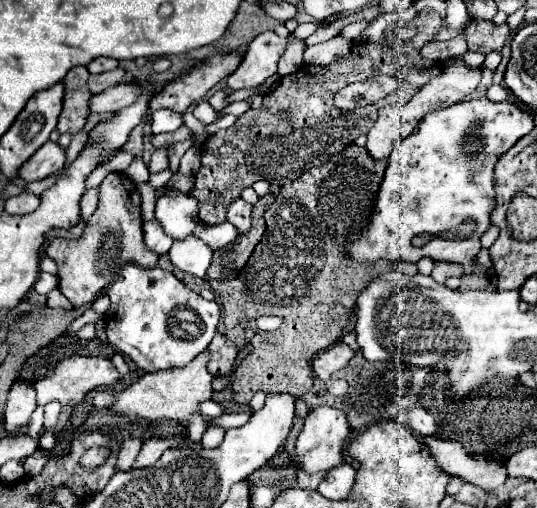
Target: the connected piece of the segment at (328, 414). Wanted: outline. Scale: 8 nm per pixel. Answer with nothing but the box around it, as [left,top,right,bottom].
[294,406,350,474]

